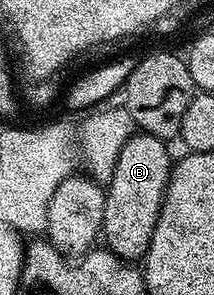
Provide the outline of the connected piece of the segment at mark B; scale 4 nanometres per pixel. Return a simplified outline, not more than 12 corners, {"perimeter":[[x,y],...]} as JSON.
{"perimeter":[[135,134],[105,185],[105,247],[138,262],[170,180],[167,141]]}

